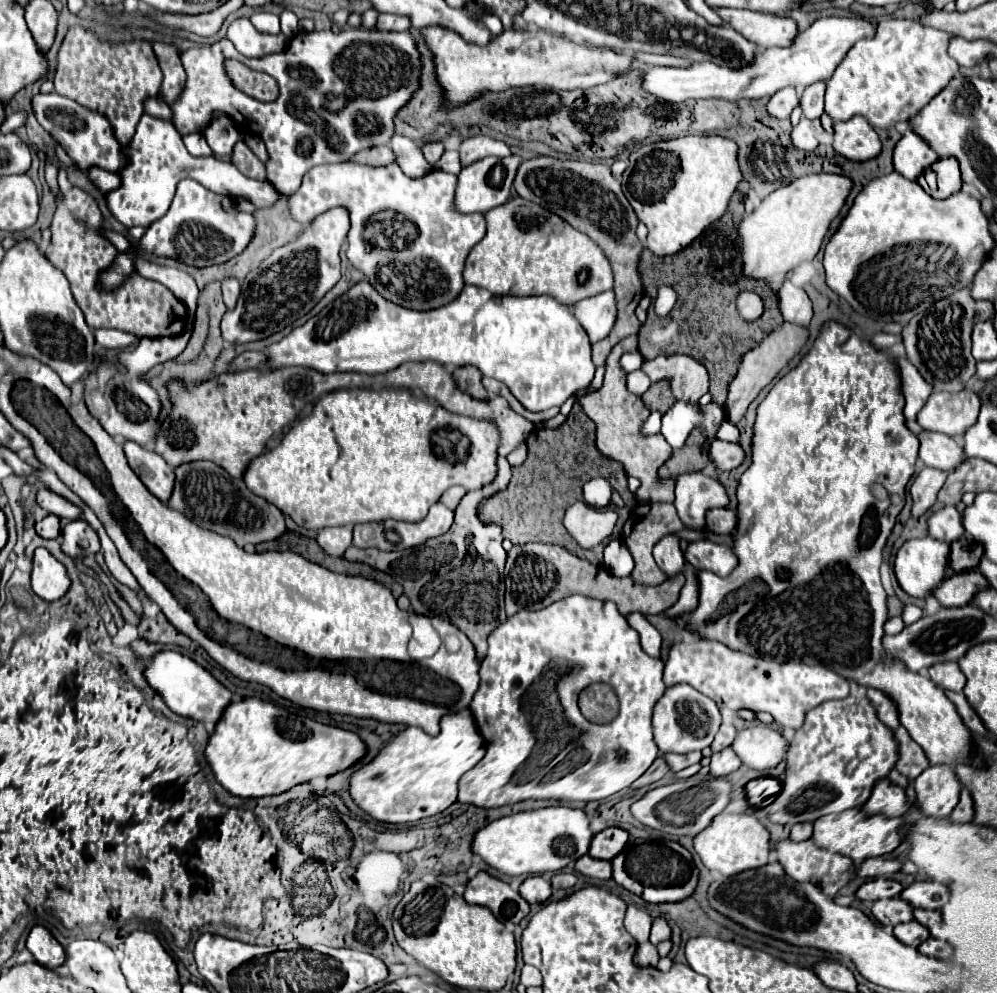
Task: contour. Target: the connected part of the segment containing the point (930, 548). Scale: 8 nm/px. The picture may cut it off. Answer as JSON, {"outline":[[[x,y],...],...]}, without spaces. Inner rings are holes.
{"outline":[[[934,537],[910,539],[906,541],[896,555],[894,573],[902,585],[902,589],[912,597],[930,597],[930,593],[944,581],[950,571],[950,543],[938,541]]]}

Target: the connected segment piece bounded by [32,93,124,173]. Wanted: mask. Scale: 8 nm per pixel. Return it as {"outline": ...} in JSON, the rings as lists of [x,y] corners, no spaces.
{"outline":[[[58,93],[34,95],[32,113],[34,113],[36,121],[60,143],[60,147],[64,147],[64,151],[80,165],[82,171],[86,171],[92,165],[98,165],[106,171],[116,173],[118,169],[124,167],[122,147],[114,139],[114,133],[110,131],[110,123],[106,119],[102,119],[102,115],[88,111],[84,107],[78,107],[76,101],[70,101]]]}

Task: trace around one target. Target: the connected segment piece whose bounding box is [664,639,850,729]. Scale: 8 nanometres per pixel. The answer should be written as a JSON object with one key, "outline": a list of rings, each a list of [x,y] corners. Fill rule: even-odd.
{"outline":[[[680,641],[670,647],[664,665],[664,683],[666,687],[688,683],[716,701],[718,709],[768,711],[778,725],[798,729],[810,709],[828,699],[844,699],[850,693],[848,681],[824,665],[764,661],[760,657],[750,657],[748,653],[738,653],[720,641],[696,641],[698,643]]]}

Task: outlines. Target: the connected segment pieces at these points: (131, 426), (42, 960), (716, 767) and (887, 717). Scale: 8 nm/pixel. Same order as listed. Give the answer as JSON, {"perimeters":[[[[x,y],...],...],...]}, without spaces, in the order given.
{"perimeters":[[[[104,363],[84,381],[84,397],[90,413],[100,421],[106,433],[112,437],[124,437],[140,445],[152,441],[160,427],[162,401],[156,389],[130,373],[118,373],[112,363]]],[[[42,925],[32,927],[28,941],[26,941],[26,947],[34,955],[34,959],[48,969],[56,969],[66,961],[64,947]]],[[[730,747],[718,751],[712,755],[710,761],[710,777],[726,777],[732,771],[736,771],[742,763],[738,761],[738,757],[734,757],[734,751]]],[[[868,687],[868,693],[866,693],[866,695],[868,695],[868,699],[874,703],[874,707],[876,707],[876,711],[878,711],[878,717],[880,717],[888,727],[898,729],[900,719],[898,719],[898,709],[896,709],[894,701],[892,701],[890,697],[886,697],[884,691],[872,689],[872,687]]]]}

